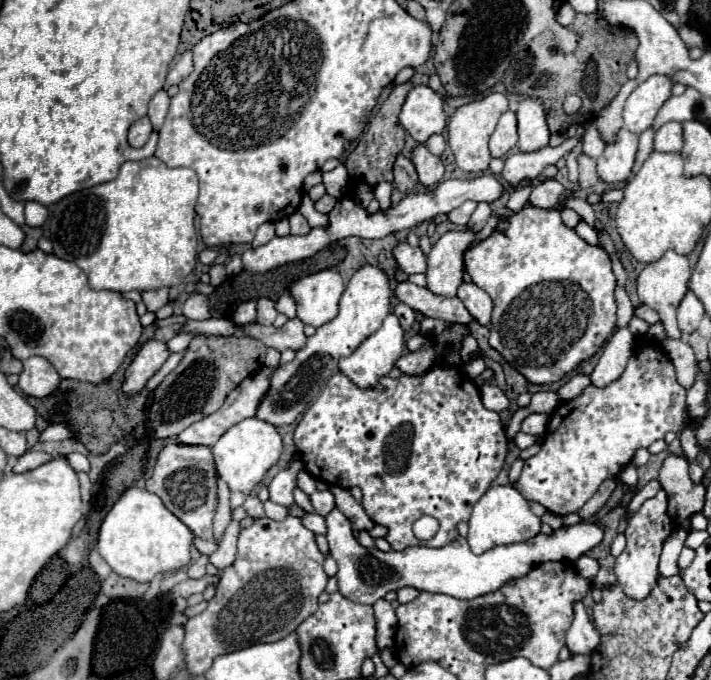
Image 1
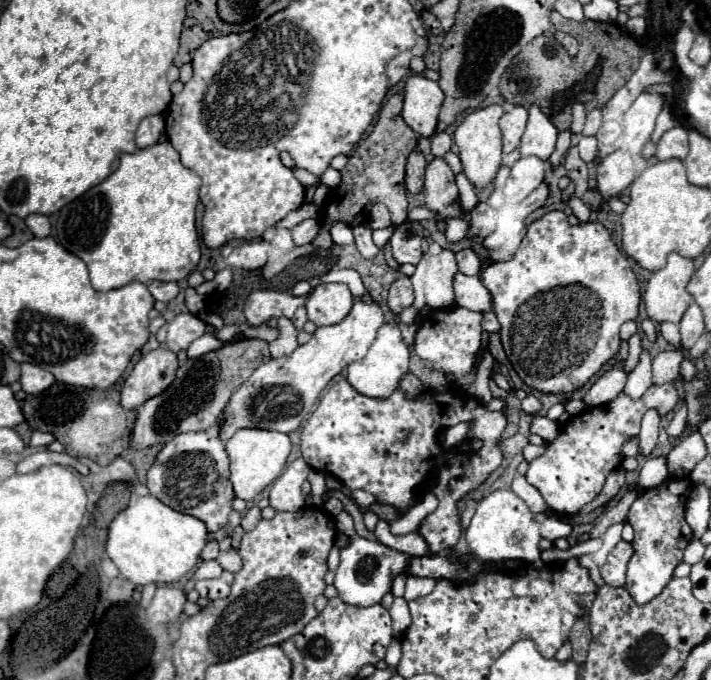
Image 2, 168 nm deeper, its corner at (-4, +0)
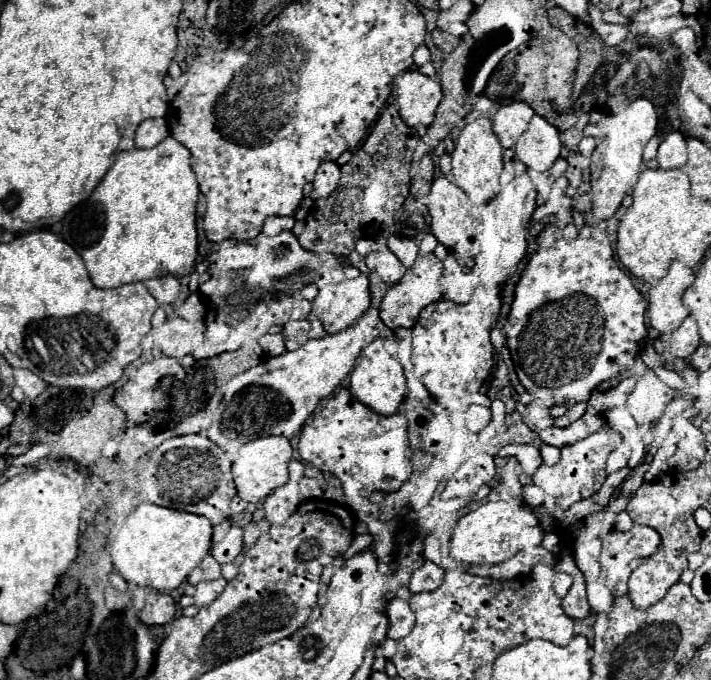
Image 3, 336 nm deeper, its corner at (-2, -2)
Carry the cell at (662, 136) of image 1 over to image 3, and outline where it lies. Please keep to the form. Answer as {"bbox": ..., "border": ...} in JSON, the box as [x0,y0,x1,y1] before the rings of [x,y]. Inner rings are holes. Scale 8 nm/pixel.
{"bbox":[656,132,688,168],"border":[[[680,132],[666,134],[660,142],[656,160],[660,168],[682,168],[688,162],[686,138]]]}

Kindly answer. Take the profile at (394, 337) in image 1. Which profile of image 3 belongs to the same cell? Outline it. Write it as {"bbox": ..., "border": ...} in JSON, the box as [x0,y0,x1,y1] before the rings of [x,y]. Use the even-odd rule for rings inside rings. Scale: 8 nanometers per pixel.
{"bbox":[350,338,406,414],"border":[[[376,338],[364,346],[362,356],[350,374],[350,390],[360,402],[364,402],[366,406],[374,408],[380,414],[396,412],[406,390],[406,376],[400,362],[384,350],[382,338]]]}

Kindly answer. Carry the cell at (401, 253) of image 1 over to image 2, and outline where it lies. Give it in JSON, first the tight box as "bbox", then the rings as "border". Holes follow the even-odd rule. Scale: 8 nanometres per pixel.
{"bbox":[390,222,422,264],"border":[[[404,222],[390,238],[392,254],[398,264],[418,264],[422,256],[422,226],[418,222]]]}

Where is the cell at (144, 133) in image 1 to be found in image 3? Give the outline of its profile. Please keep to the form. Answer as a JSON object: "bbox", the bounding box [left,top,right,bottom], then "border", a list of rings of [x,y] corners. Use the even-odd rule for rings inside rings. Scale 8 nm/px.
{"bbox":[134,118,168,149],"border":[[[148,118],[144,120],[135,132],[134,143],[136,148],[147,149],[156,146],[168,134],[164,118]]]}

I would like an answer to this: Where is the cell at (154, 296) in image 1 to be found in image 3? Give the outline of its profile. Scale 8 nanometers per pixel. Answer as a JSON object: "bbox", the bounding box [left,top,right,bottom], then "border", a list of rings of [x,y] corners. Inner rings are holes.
{"bbox":[146,276,180,304],"border":[[[164,276],[164,278],[152,278],[146,282],[146,288],[150,290],[150,294],[160,302],[160,304],[168,304],[174,302],[180,294],[180,282],[174,276]]]}

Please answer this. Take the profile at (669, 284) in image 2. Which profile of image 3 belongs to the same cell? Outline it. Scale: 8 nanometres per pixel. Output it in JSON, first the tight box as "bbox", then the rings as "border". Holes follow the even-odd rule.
{"bbox":[648,260,694,334],"border":[[[674,260],[664,278],[656,280],[648,294],[648,318],[654,330],[672,334],[688,316],[682,292],[694,282],[694,272],[686,264]]]}

